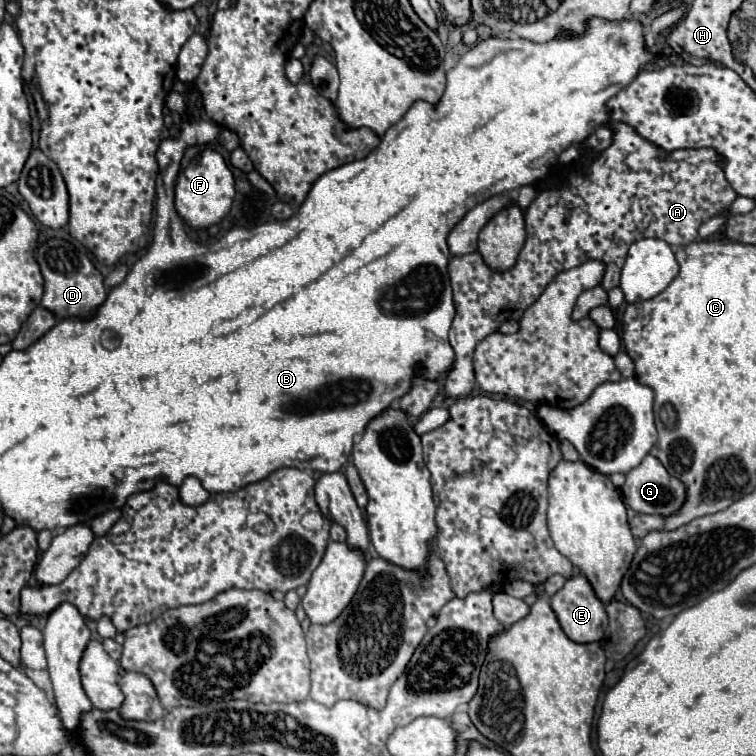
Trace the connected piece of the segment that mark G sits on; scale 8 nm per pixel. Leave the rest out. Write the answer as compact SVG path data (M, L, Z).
M647 454L643 458L643 462L627 474L627 480L625 480L623 488L621 488L621 494L623 494L623 502L627 506L631 506L639 514L669 516L673 512L677 512L681 508L681 504L685 502L685 486L683 486L683 482L669 476L665 466L651 454Z

